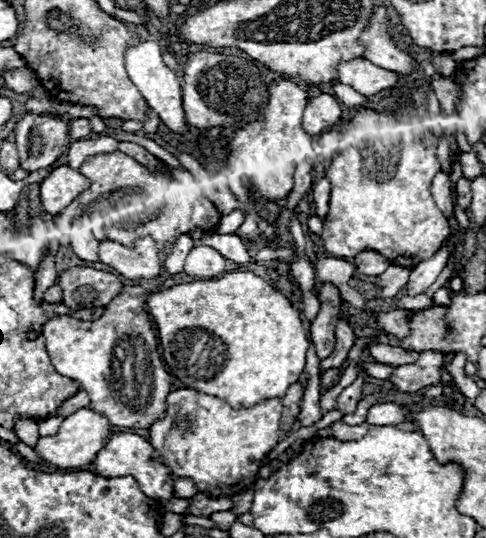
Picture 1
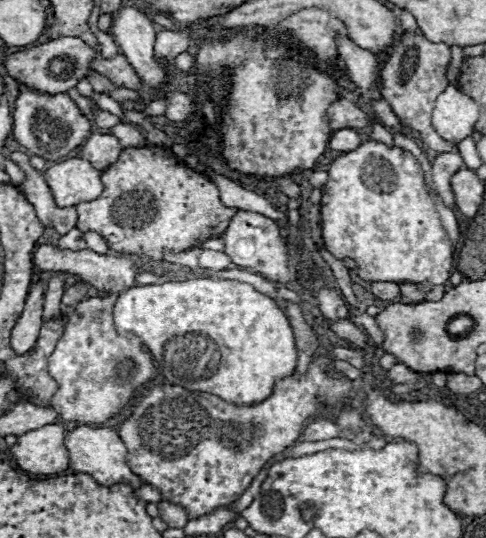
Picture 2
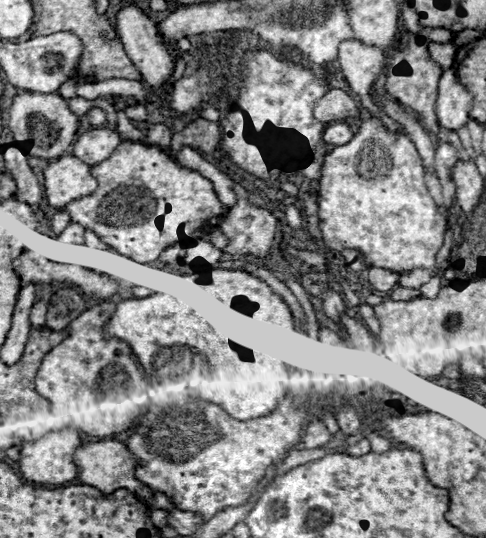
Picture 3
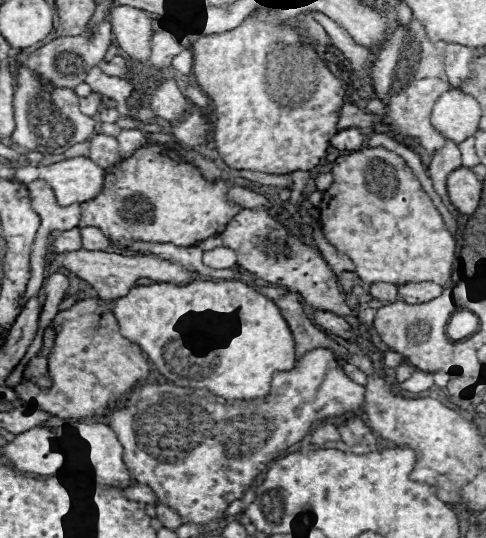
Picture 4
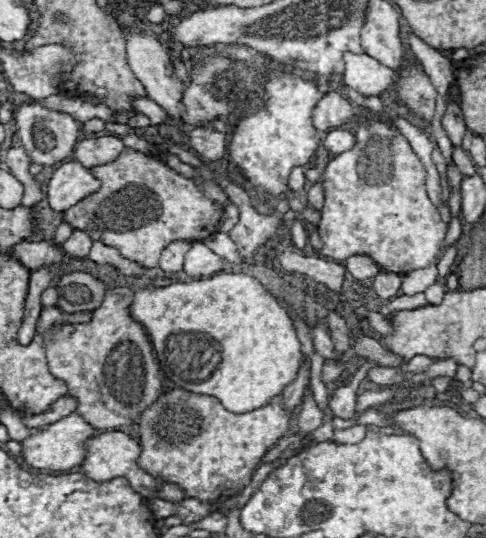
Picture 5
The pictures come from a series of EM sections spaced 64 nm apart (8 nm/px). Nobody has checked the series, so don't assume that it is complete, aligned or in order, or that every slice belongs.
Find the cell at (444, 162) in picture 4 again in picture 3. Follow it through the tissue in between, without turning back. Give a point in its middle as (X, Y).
(447, 156)

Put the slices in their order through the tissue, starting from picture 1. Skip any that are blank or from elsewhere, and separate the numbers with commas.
1, 5, 3, 2, 4

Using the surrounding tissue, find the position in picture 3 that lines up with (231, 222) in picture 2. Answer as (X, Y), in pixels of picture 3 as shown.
(227, 216)

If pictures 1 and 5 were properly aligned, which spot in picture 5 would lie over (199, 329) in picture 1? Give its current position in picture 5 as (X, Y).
(193, 330)

